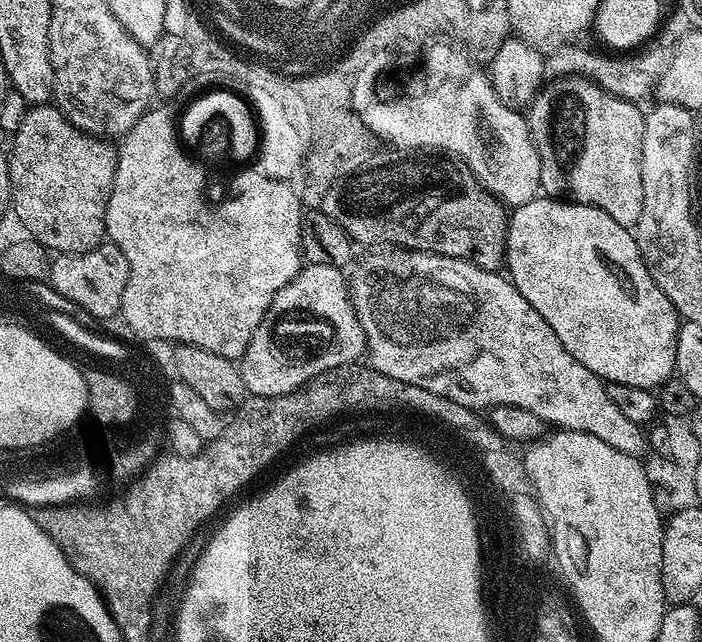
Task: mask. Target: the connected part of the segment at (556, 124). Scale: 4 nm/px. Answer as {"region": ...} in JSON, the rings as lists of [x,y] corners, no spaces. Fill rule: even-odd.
{"region":[[[564,74],[553,84],[545,83],[532,101],[526,112],[526,119],[529,128],[532,129],[532,140],[536,143],[538,158],[540,159],[540,186],[548,194],[564,194],[560,192],[569,192],[571,199],[577,204],[585,204],[591,208],[602,210],[618,222],[618,226],[632,230],[635,229],[638,218],[642,218],[642,138],[644,137],[644,118],[645,113],[639,112],[637,105],[631,100],[623,100],[614,94],[610,94],[607,88],[586,76],[577,76],[575,74]]]}

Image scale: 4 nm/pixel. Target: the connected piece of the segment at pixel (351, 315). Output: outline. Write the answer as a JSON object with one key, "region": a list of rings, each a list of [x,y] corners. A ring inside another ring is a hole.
{"region":[[[305,263],[300,273],[278,290],[238,361],[242,382],[253,397],[299,392],[315,376],[359,361],[365,355],[362,322],[358,322],[350,284],[344,275],[329,264]]]}

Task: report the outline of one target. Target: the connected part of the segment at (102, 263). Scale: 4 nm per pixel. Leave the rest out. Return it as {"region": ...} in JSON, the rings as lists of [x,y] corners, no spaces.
{"region":[[[105,242],[89,252],[61,252],[52,261],[52,269],[47,283],[64,298],[74,302],[82,310],[88,311],[97,321],[108,320],[119,313],[122,294],[130,278],[130,262],[122,254],[119,246]]]}

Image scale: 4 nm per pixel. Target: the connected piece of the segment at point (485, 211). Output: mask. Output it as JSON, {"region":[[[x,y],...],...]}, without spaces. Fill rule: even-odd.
{"region":[[[432,154],[416,155],[420,156],[384,156],[381,160],[369,159],[343,182],[323,193],[322,211],[334,222],[338,222],[338,226],[342,226],[342,230],[346,230],[348,237],[357,245],[384,244],[380,246],[395,246],[400,250],[414,252],[433,252],[455,260],[465,260],[474,266],[485,268],[488,272],[500,272],[501,244],[508,234],[509,209],[500,199],[489,194],[487,188],[459,163],[448,158],[437,158]]]}

